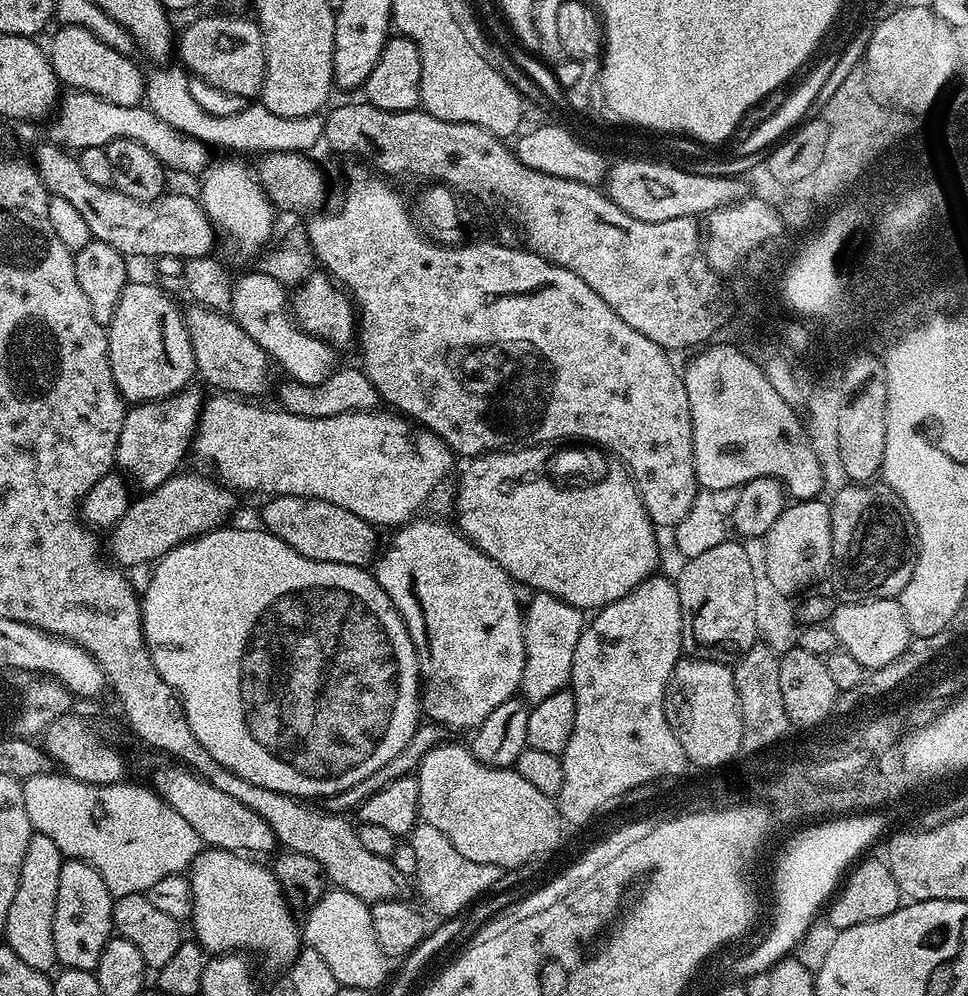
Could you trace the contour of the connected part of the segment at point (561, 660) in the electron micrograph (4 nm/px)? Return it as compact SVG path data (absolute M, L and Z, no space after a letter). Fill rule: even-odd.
M537 591L524 610L524 666L521 697L534 705L563 691L571 681L574 649L586 623L583 611L545 592Z

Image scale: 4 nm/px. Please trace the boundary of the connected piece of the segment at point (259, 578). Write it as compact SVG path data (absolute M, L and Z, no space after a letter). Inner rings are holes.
M260 526L228 527L213 528L194 540L186 540L167 552L161 560L155 561L151 569L152 581L148 589L142 592L140 602L140 627L144 629L144 641L152 664L179 696L190 722L190 730L194 730L194 738L198 738L198 742L202 742L202 746L206 746L206 750L218 763L226 766L226 770L238 774L238 778L254 782L254 786L285 792L287 796L297 798L327 798L336 792L346 791L348 787L369 778L376 770L381 770L396 754L401 753L421 723L420 667L414 642L394 602L390 602L386 590L382 590L367 567L342 562L318 562L300 556L293 548L286 546L282 538L265 532Z

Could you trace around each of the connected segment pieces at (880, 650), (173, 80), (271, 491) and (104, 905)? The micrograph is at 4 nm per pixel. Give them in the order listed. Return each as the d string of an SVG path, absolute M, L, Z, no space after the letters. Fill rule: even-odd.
M899 599L890 600L846 600L832 609L830 627L836 636L837 645L843 651L854 654L865 670L886 666L894 662L913 638L906 614Z
M160 66L153 76L149 75L146 80L146 104L147 107L152 109L154 115L158 117L162 122L166 122L170 126L174 126L178 131L183 132L185 136L193 136L194 139L202 141L203 144L211 146L213 149L216 148L229 148L232 152L256 152L255 154L267 154L270 152L302 152L305 154L311 153L313 150L311 148L321 147L324 138L324 116L317 114L314 116L303 116L302 118L282 118L278 114L272 113L270 110L266 110L266 106L259 102L248 102L241 112L228 112L225 116L215 116L212 112L207 112L194 97L188 93L188 80L189 77L186 75L185 69L180 66L175 66L176 68L164 68L168 66Z
M212 394L204 402L204 409L200 411L200 422L196 426L196 435L193 439L191 451L196 452L196 456L204 464L209 464L213 468L215 479L229 490L240 492L265 492L265 497L273 496L309 496L318 498L326 502L334 502L334 506L342 506L342 510L350 510L350 514L358 514L366 522L374 526L380 524L392 524L391 526L403 526L417 515L416 512L428 500L428 495L439 486L444 480L444 475L452 468L454 453L445 440L436 436L435 433L425 430L423 427L413 427L412 444L408 441L409 421L403 415L393 414L391 411L380 412L347 412L337 416L327 416L326 418L310 418L309 416L299 416L287 410L275 412L272 408L259 408L259 403L249 402L244 398L237 398L231 394Z
M65 859L62 874L58 874L58 902L54 906L54 954L61 969L91 972L98 966L106 942L114 936L113 899L94 866L81 860Z

